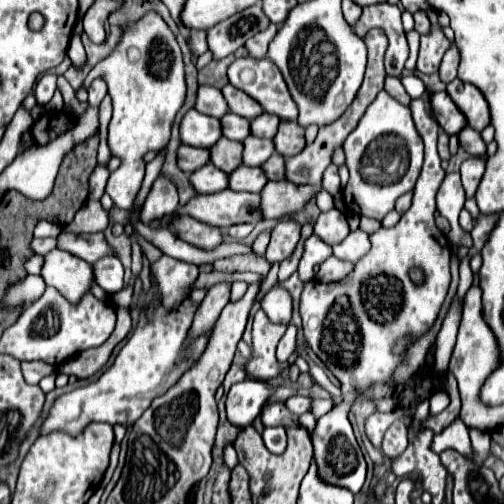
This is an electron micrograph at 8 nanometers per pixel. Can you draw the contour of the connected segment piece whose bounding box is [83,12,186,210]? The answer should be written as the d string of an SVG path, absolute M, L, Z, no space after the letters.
M156 12L146 14L142 20L132 24L132 28L122 32L122 40L112 56L90 70L83 86L89 89L96 78L106 80L114 102L114 114L108 126L108 146L112 156L122 160L122 166L110 174L106 194L118 208L130 210L144 178L146 164L142 156L168 144L172 122L186 98L184 64L174 34Z

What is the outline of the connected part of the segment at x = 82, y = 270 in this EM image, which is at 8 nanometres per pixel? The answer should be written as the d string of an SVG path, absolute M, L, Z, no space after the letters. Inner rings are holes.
M58 248L44 256L40 276L44 278L46 286L54 286L70 302L80 300L80 296L84 296L94 282L88 262Z

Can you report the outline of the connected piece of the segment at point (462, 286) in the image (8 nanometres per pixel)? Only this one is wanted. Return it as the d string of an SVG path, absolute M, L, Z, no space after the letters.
M466 256L462 262L460 262L460 284L458 284L458 300L460 300L460 304L464 302L464 294L468 292L468 288L472 286L472 270L470 270L470 266L468 266L468 258L470 256Z

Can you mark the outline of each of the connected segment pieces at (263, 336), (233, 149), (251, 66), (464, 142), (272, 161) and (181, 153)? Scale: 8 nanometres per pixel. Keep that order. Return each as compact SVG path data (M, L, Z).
M262 310L256 312L252 326L252 358L248 362L248 376L266 380L278 376L280 370L288 366L286 362L280 364L276 360L276 344L284 336L284 332L286 326L272 324Z
M220 138L208 150L210 150L210 164L214 164L218 170L232 172L232 168L240 166L240 152L242 152L242 144L240 142L232 142L228 138Z
M252 56L236 58L228 68L228 80L254 98L264 112L276 114L280 120L296 120L296 104L272 60Z
M466 126L456 136L458 136L458 142L460 142L460 148L464 148L470 156L486 154L486 144L482 142L480 132L472 132L472 128Z
M272 154L260 168L268 176L268 180L280 180L280 178L284 178L284 158L280 154Z
M180 146L178 148L178 168L186 174L194 172L196 168L204 166L208 162L208 150L206 148L194 148L194 146Z

